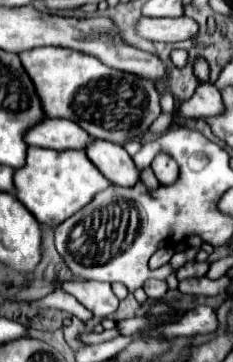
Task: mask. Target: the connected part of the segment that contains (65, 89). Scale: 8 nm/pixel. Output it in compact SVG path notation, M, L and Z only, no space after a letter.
M37 47L33 51L19 53L19 59L21 59L23 69L31 77L31 81L37 89L37 95L41 97L41 105L45 109L45 115L75 121L81 129L85 129L95 139L105 139L111 143L123 143L123 141L133 139L141 133L147 133L149 125L161 113L161 107L159 107L161 95L159 95L153 81L111 69L91 55L73 51L73 49L65 49L65 47Z

